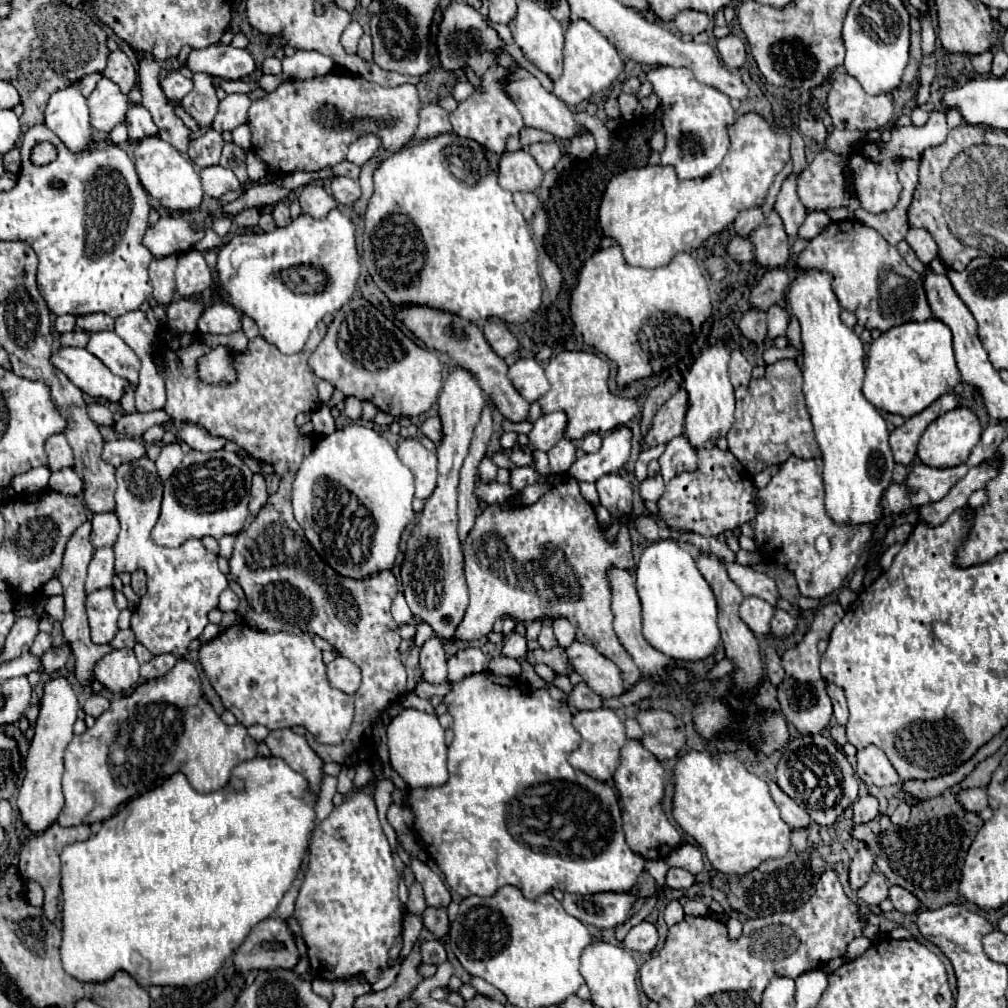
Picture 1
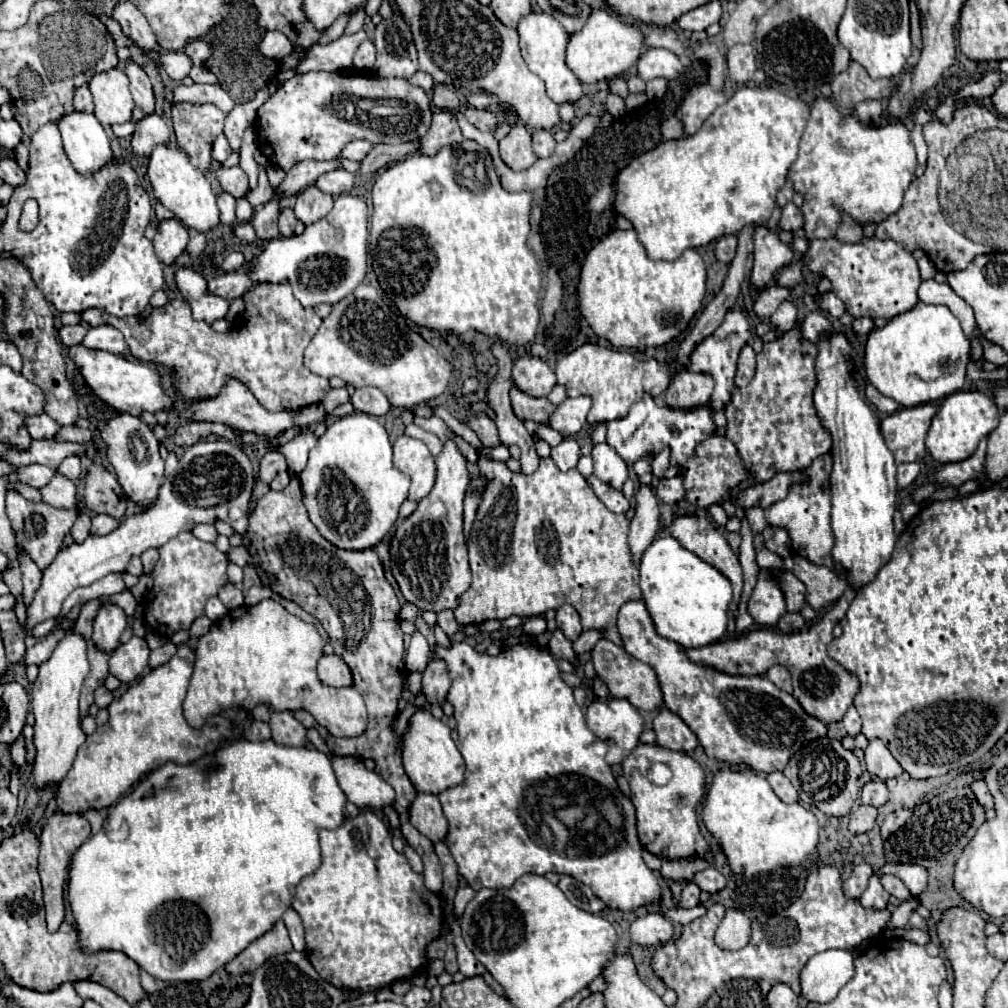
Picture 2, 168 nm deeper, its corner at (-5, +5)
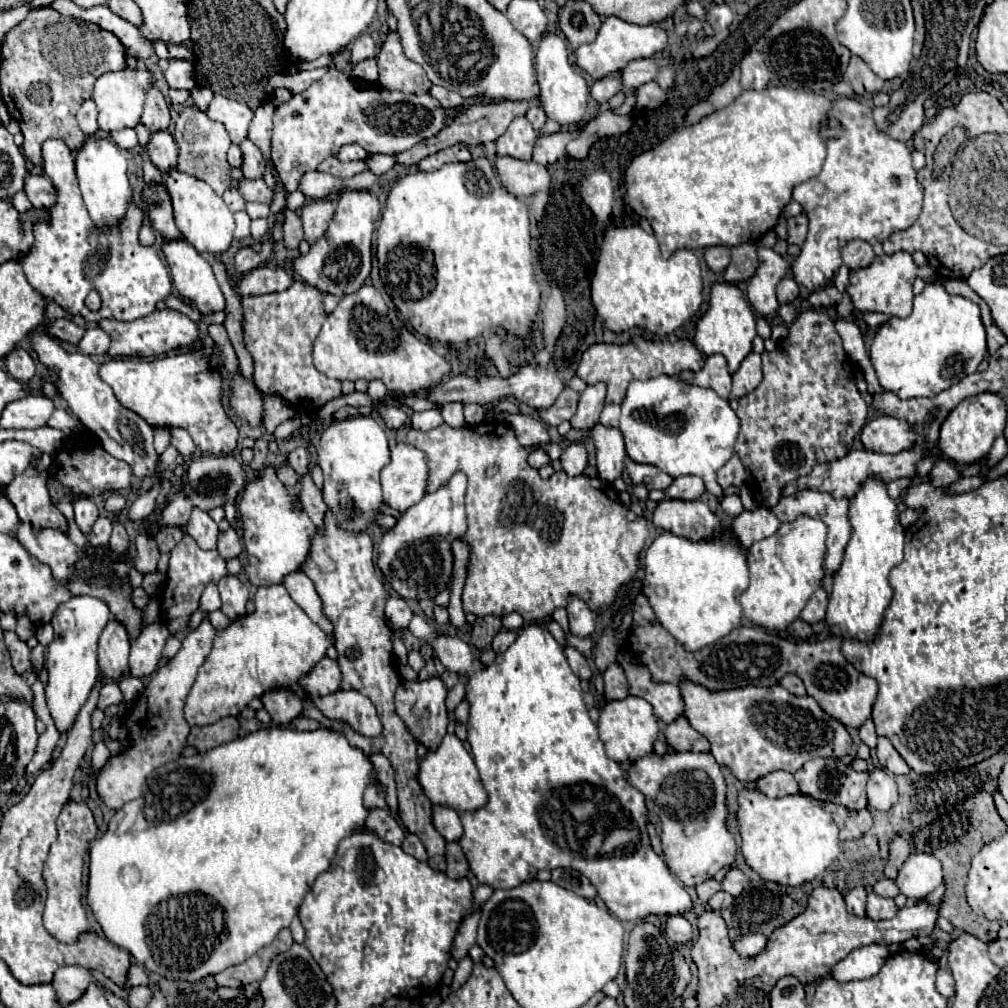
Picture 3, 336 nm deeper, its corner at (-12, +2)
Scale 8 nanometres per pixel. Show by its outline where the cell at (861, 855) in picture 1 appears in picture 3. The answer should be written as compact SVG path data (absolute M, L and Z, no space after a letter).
M854 888L852 892L846 894L846 908L850 914L854 916L864 916L864 908L866 908L866 890L864 888Z

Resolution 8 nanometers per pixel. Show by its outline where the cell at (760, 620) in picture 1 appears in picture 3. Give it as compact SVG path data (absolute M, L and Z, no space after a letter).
M798 516L792 522L782 522L778 532L770 538L750 546L750 584L736 596L738 604L742 606L742 614L750 622L766 630L782 632L800 616L812 592L822 586L822 578L826 574L822 566L826 556L826 532L828 528L822 520Z

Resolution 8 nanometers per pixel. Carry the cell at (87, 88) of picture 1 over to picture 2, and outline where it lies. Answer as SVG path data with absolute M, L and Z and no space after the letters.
M81 85L77 91L75 91L75 99L73 99L73 105L75 109L79 111L93 111L93 101L91 101L91 91L89 91L89 85Z

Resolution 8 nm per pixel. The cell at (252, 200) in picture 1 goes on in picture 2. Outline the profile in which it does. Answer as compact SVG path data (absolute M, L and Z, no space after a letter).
M333 159L333 161L301 161L293 169L287 171L287 177L283 179L283 183L273 193L281 195L281 197L293 197L293 195L301 193L301 189L313 185L317 181L317 177L321 177L333 169L339 169L339 159Z

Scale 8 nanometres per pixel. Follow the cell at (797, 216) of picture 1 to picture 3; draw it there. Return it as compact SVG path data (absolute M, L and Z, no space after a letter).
M806 214L788 218L788 238L786 238L788 244L802 246L802 242L806 240L806 232L808 232L808 218L806 218Z

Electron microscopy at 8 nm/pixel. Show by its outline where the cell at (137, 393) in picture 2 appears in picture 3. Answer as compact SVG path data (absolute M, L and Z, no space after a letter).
M196 348L154 360L112 358L100 366L100 378L112 386L118 402L136 412L150 426L184 428L194 444L212 456L226 456L236 448L238 428L222 406L222 374L210 366L214 350Z

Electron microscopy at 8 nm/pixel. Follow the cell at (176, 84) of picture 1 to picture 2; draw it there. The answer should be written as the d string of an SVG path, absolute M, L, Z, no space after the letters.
M191 83L191 85L179 85L175 89L175 97L173 97L175 103L179 101L189 101L189 103L195 103L195 105L201 105L201 103L215 103L221 111L231 111L233 109L233 99L217 85L203 85L203 83Z

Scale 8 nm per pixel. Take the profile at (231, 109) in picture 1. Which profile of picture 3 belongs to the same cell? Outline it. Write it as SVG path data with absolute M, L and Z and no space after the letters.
M246 138L242 144L242 154L244 154L244 164L242 164L242 174L246 180L256 180L256 178L264 178L264 172L266 172L266 166L264 166L264 160L262 160L262 154L260 150Z

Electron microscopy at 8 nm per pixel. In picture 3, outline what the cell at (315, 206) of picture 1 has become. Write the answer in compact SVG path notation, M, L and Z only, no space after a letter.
M312 200L302 208L302 224L306 242L312 246L316 240L324 238L328 224L334 216L334 204L328 200Z

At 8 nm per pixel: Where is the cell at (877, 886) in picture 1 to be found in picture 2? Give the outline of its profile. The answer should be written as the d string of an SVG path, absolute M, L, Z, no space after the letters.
M873 875L869 879L869 887L863 891L861 895L861 903L865 907L873 907L873 909L885 909L889 901L889 893L885 893L883 885L881 885L881 877L879 875Z

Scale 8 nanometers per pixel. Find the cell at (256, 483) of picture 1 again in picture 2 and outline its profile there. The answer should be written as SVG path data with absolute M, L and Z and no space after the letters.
M269 451L259 463L259 481L269 485L275 479L277 472L283 467L288 467L285 457L277 451Z

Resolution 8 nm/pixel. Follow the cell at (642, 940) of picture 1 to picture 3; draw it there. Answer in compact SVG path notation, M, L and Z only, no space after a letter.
M668 916L666 936L674 944L686 944L692 940L692 924L684 916Z

